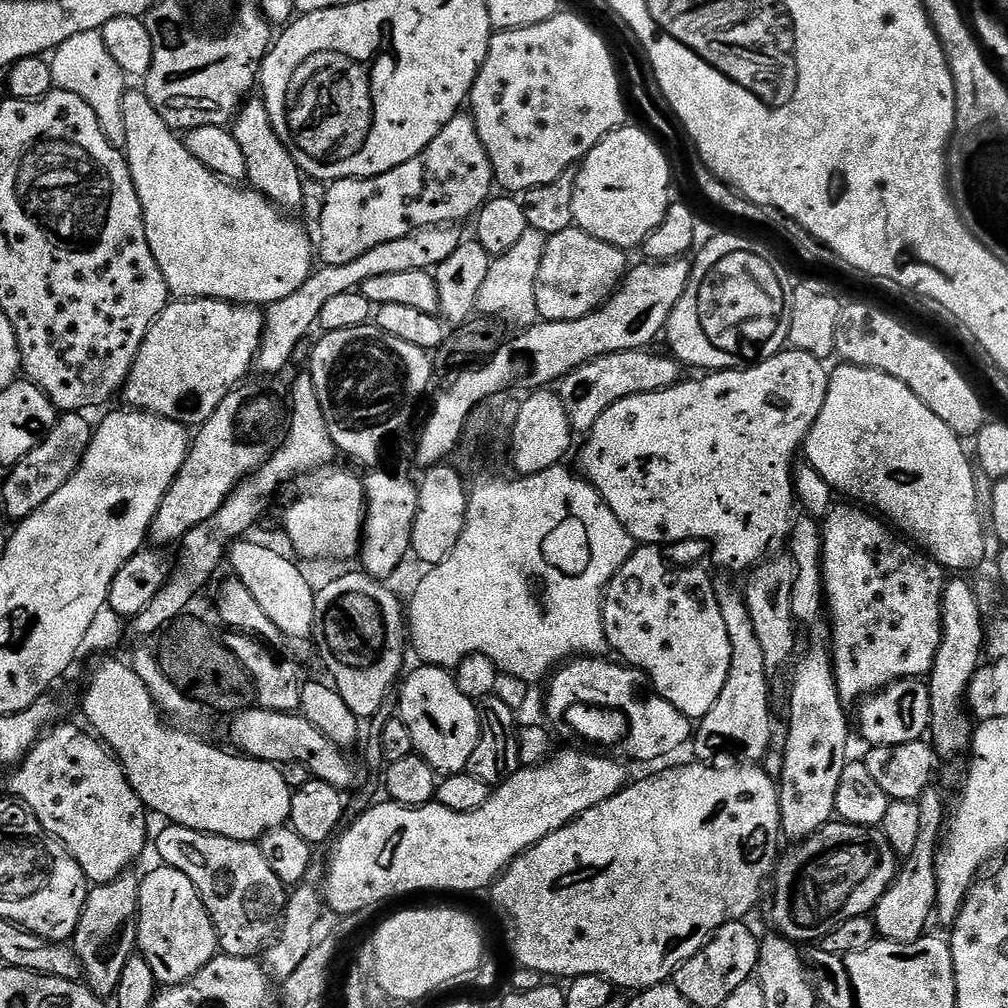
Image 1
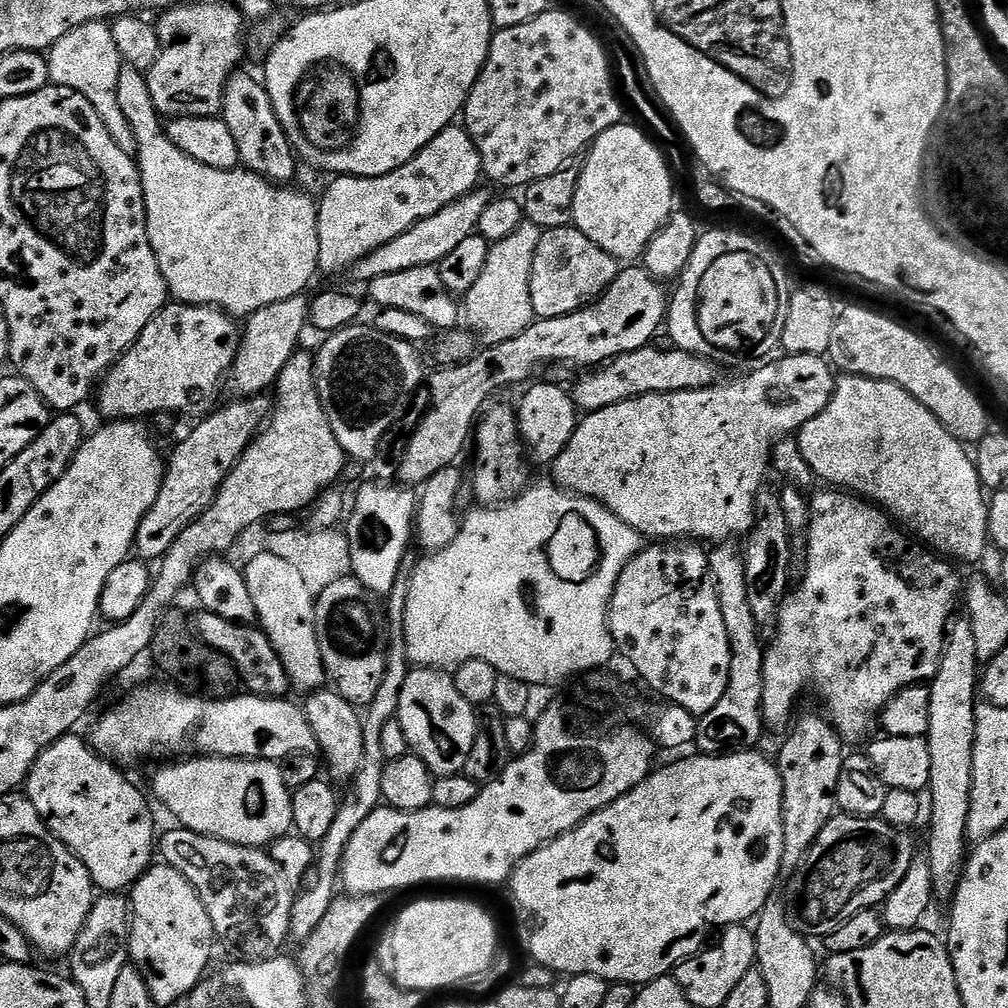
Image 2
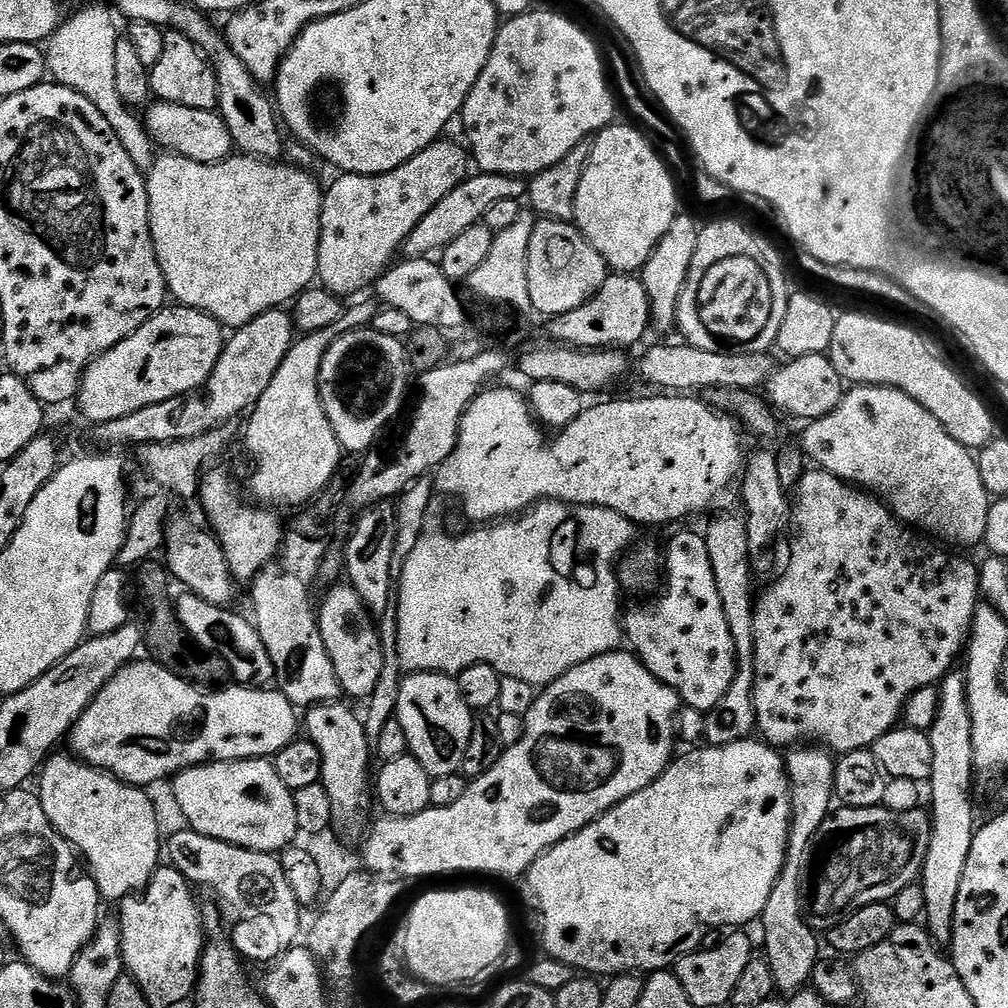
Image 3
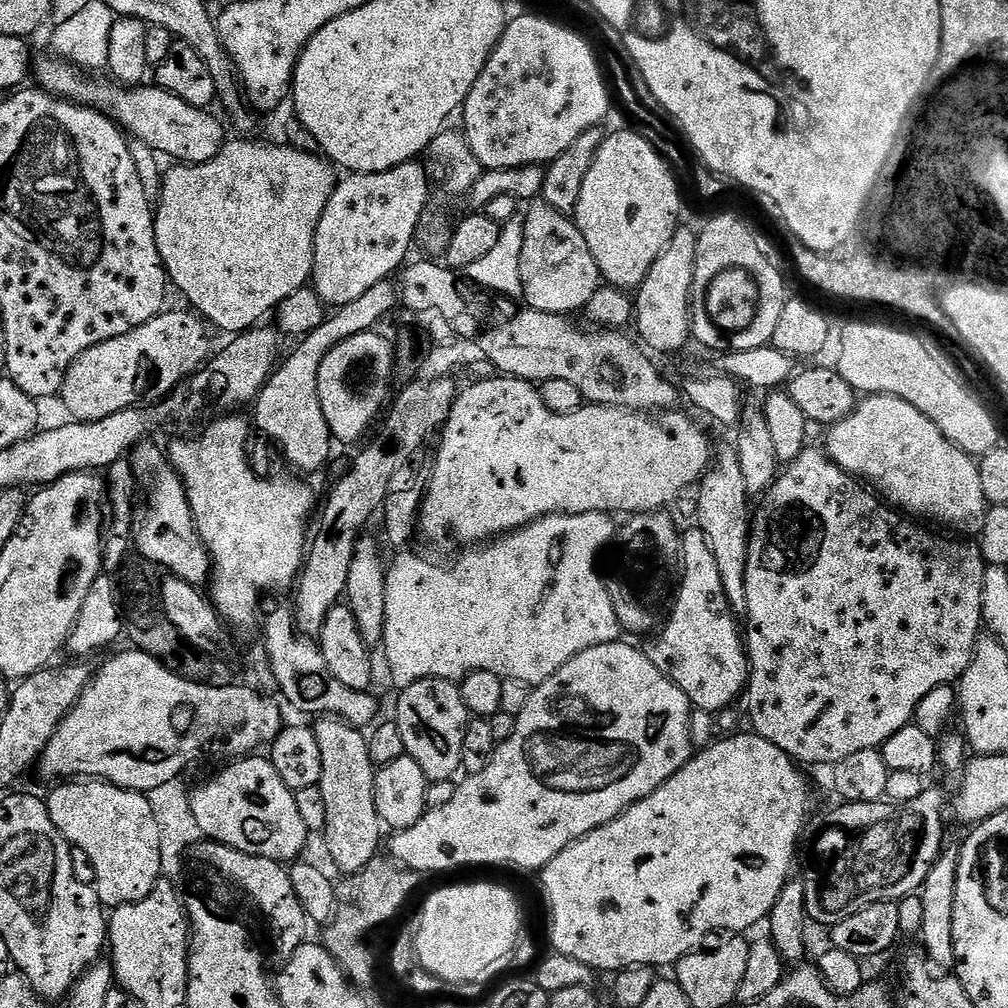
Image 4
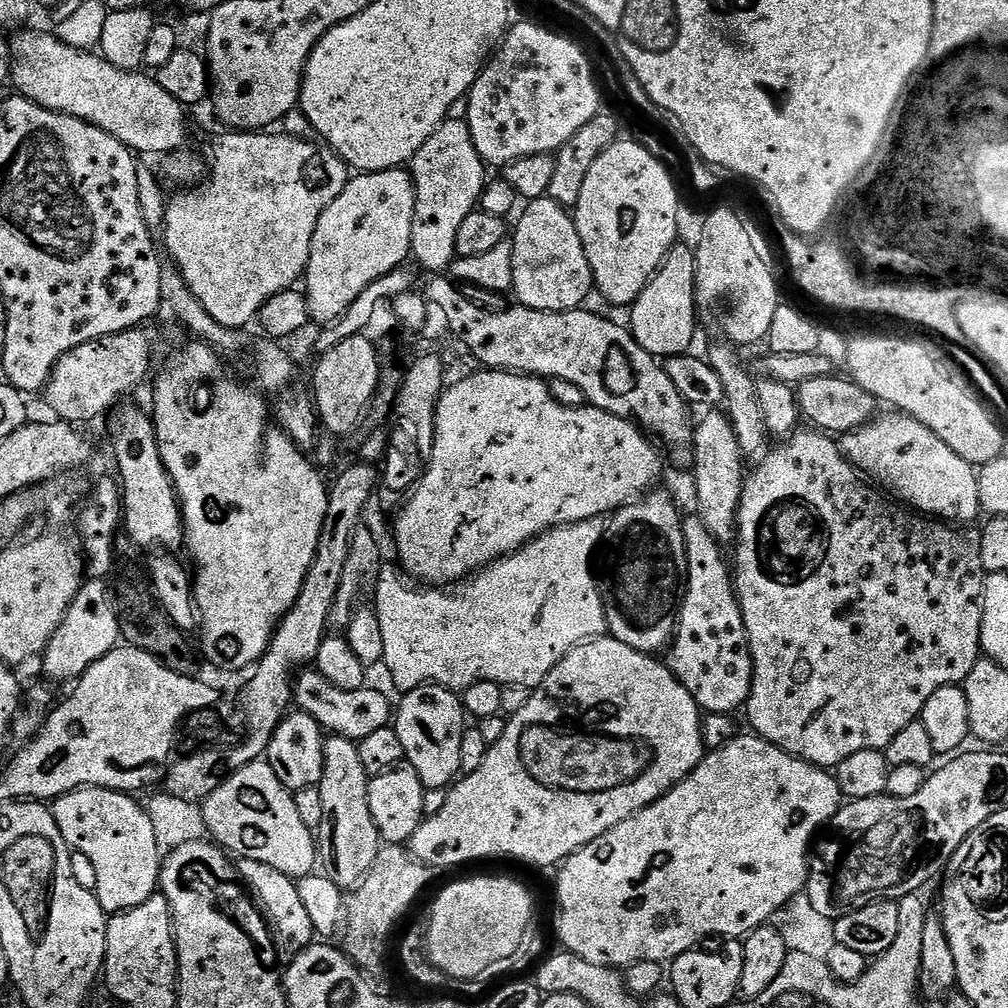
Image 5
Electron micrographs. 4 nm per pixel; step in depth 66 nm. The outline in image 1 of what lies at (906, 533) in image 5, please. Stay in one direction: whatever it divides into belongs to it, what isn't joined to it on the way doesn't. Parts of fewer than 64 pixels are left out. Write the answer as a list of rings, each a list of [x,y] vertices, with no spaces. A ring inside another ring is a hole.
[[[848,502],[840,503],[844,504],[837,503],[822,520],[821,570],[826,612],[832,615],[830,647],[836,685],[840,699],[852,706],[895,680],[924,678],[931,673],[940,645],[940,603],[946,572],[937,560],[917,550],[871,511]]]

